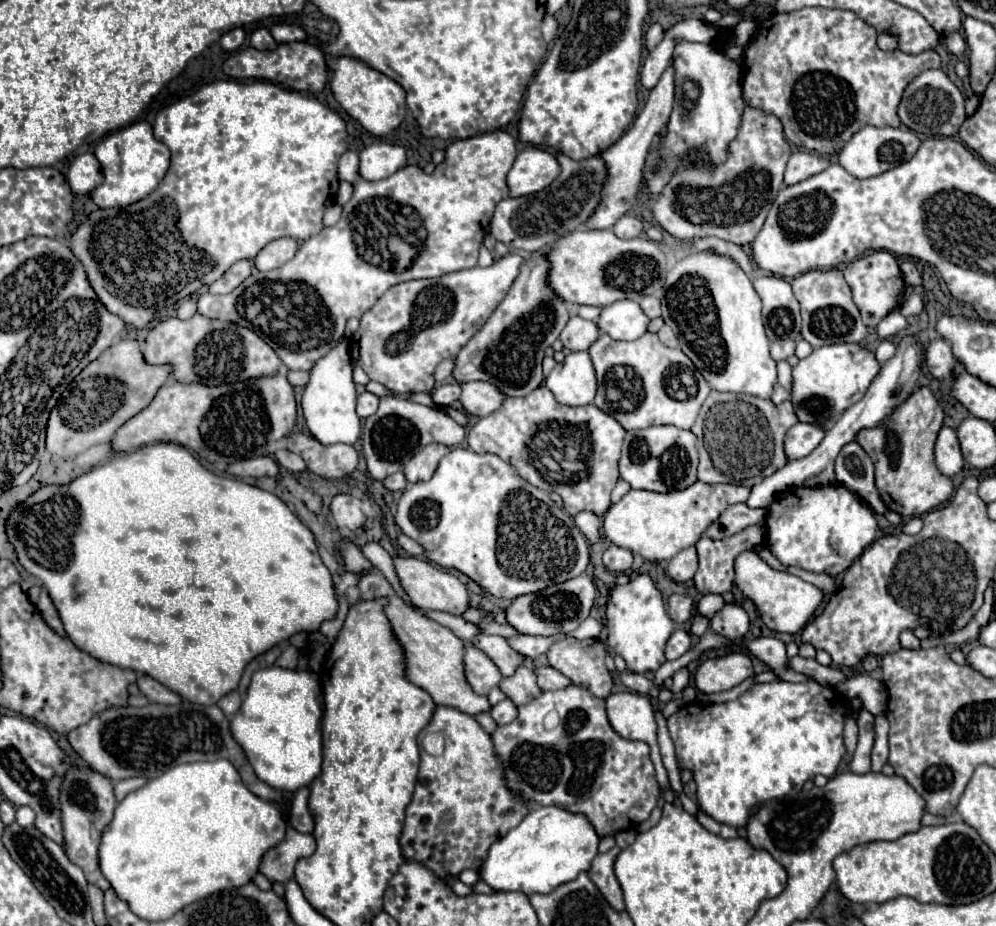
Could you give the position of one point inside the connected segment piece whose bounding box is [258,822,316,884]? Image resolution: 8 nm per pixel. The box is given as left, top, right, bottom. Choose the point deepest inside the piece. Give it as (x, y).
(277, 864)

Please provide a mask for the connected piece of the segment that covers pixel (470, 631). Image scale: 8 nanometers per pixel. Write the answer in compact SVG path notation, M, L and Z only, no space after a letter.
M422 612L422 614L430 616L432 620L440 622L442 626L450 628L450 630L452 630L458 638L462 638L464 642L468 642L468 640L472 640L472 636L480 634L480 630L478 630L476 626L472 626L472 624L470 624L470 622L466 622L464 618L454 616L454 614L450 614L450 612Z

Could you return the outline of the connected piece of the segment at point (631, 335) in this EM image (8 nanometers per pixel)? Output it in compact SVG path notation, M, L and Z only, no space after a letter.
M618 300L616 304L604 306L596 324L600 332L606 332L614 340L636 340L648 328L648 318L640 310L638 302Z

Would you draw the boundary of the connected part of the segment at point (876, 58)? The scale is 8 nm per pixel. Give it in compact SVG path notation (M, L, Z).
M814 6L814 8L802 8L802 10L794 10L794 12L784 12L784 14L772 14L770 18L758 22L758 30L754 34L754 38L750 40L750 44L746 46L744 52L744 62L742 62L742 88L744 88L744 100L748 100L748 104L752 104L754 108L760 108L768 114L778 116L784 122L784 132L788 142L802 146L804 150L812 150L824 156L832 156L838 154L840 148L852 138L852 132L858 132L864 124L876 124L876 126L900 126L900 118L896 114L896 108L900 104L902 92L908 86L908 82L912 80L912 76L918 76L920 72L928 70L928 68L940 68L940 56L934 50L922 52L920 56L908 56L900 50L892 50L892 52L884 52L878 48L876 44L878 32L864 24L854 12L846 12L846 10L830 10L830 8L822 8L822 6Z

